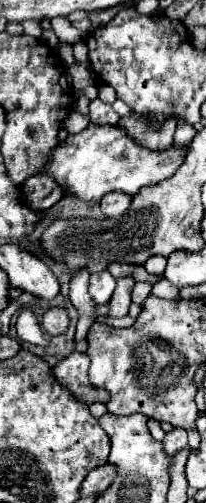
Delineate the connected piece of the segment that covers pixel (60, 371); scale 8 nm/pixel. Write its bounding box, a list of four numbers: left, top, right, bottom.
[53,352,109,404]

